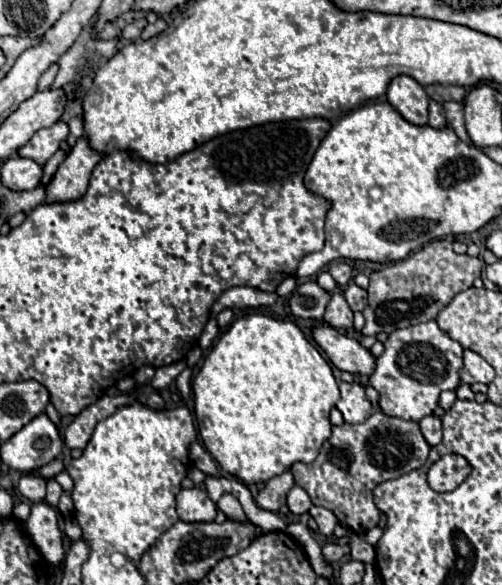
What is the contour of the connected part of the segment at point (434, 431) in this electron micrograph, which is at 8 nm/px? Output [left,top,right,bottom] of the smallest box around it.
[419,414,441,446]

